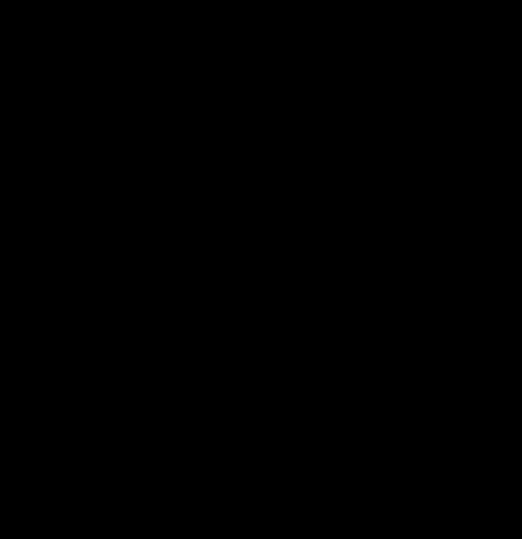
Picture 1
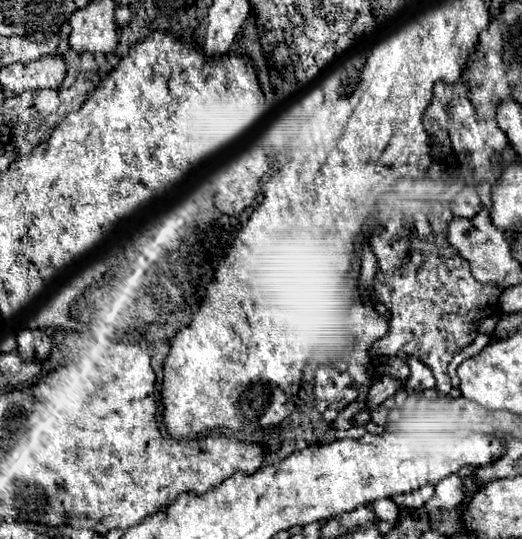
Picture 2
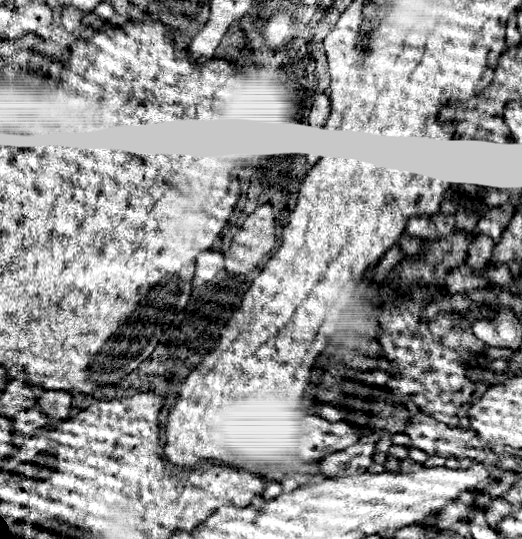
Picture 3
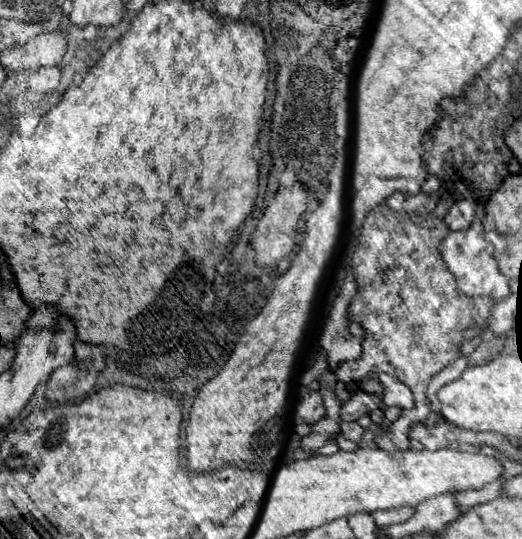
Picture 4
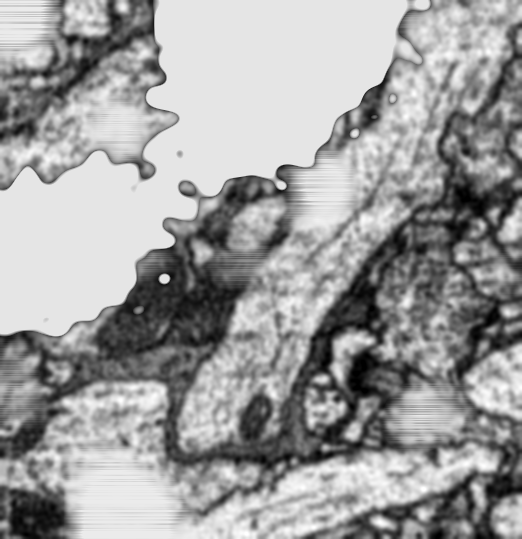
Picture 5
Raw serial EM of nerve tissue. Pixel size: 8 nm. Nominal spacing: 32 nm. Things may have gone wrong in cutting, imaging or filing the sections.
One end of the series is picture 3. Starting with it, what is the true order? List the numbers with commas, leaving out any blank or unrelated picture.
3, 5, 2, 4

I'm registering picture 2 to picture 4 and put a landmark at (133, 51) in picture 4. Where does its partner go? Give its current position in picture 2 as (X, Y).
(130, 80)

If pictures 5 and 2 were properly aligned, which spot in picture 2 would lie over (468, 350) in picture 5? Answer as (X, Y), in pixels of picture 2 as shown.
(466, 343)

